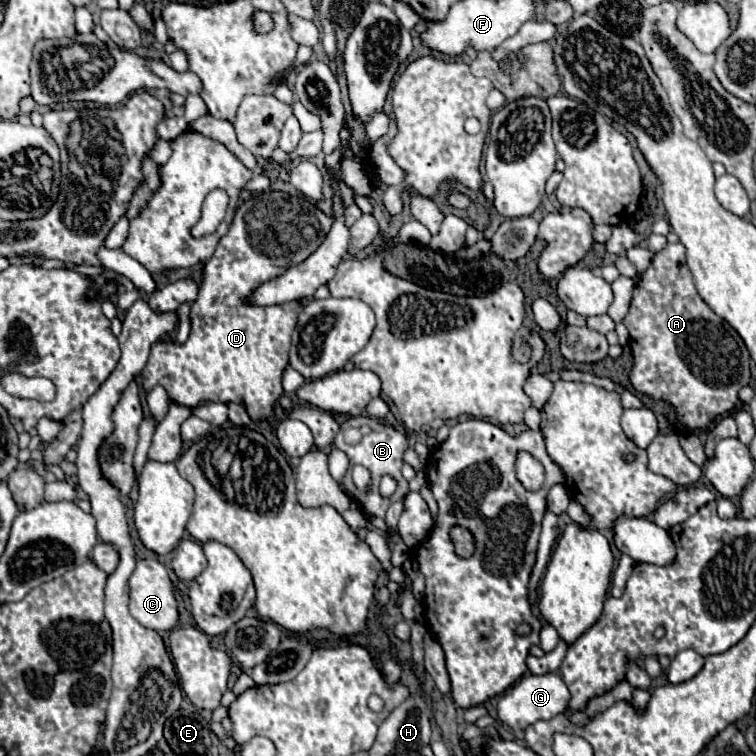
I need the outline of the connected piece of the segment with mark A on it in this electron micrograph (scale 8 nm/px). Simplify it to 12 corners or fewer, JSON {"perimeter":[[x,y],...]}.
{"perimeter":[[681,243],[653,255],[623,323],[635,391],[705,431],[751,381]]}

